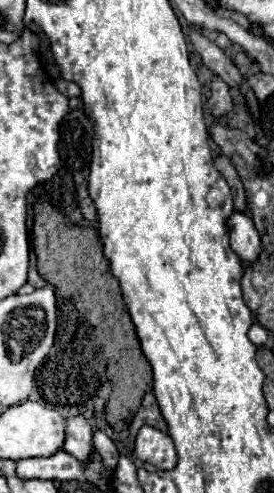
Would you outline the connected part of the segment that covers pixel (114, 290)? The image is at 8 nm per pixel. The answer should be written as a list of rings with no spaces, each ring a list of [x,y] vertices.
[[[43,205],[35,209],[33,251],[37,255],[39,275],[55,285],[57,303],[61,303],[61,321],[57,323],[59,339],[37,371],[43,399],[51,405],[81,405],[101,383],[111,381],[113,393],[107,405],[107,421],[115,431],[129,427],[147,387],[151,389],[153,371],[151,365],[147,367],[147,357],[141,351],[119,281],[111,275],[109,259],[103,255],[99,231],[75,225],[59,209]]]

